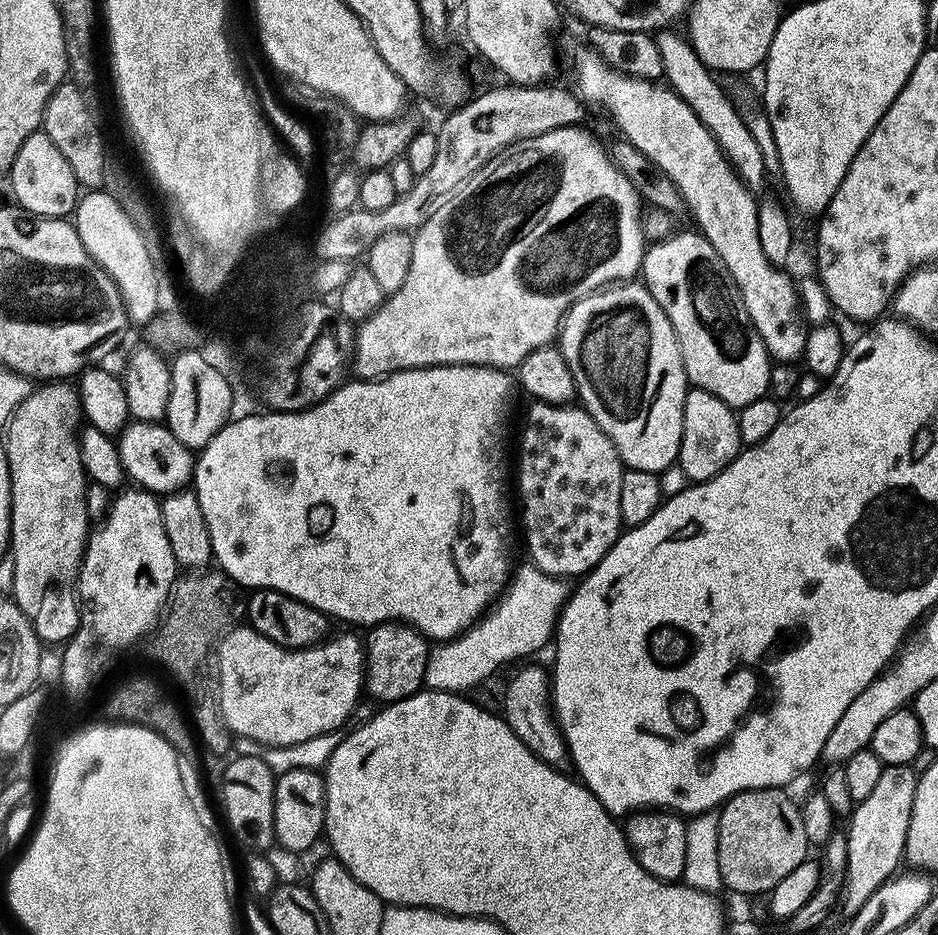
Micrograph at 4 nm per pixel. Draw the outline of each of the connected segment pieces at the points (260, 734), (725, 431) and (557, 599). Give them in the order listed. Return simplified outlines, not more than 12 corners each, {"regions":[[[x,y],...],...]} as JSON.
{"regions":[[[251,626],[218,644],[226,726],[270,747],[343,729],[364,644]],[[689,387],[679,463],[714,478],[742,451],[736,412]],[[524,562],[424,683],[468,692],[555,635],[569,583]]]}

